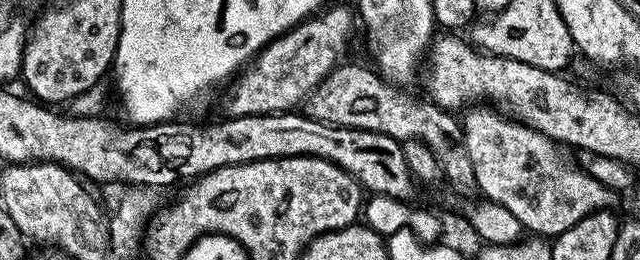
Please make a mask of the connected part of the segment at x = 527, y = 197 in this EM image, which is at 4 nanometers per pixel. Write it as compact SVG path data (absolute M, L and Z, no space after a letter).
M488 104L463 111L462 150L472 166L474 186L484 193L481 195L502 204L518 216L525 231L536 236L566 232L578 220L612 208L618 198L617 191L598 184L577 165L561 143Z

